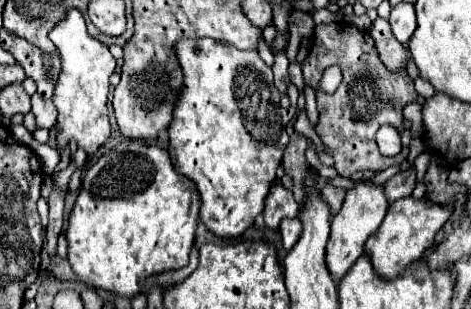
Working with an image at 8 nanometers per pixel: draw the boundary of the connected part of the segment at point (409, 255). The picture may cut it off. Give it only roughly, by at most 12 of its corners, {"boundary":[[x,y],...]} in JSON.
{"boundary":[[411,195],[391,203],[365,251],[391,279],[451,217]]}

